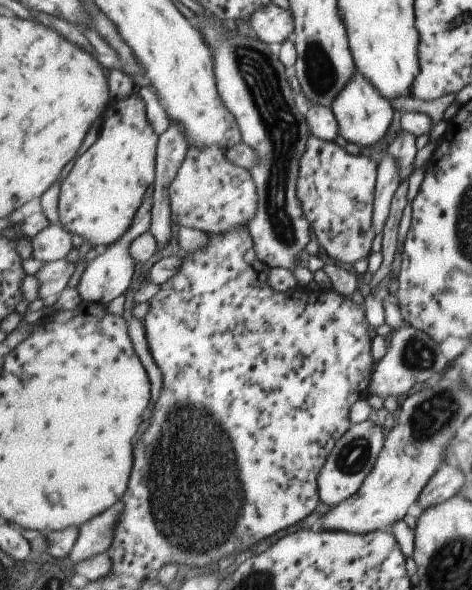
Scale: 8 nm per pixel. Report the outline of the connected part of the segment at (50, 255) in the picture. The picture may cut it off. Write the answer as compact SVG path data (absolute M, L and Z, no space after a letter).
M51 224L47 229L32 237L33 258L54 262L67 257L78 243L75 235L59 224Z

